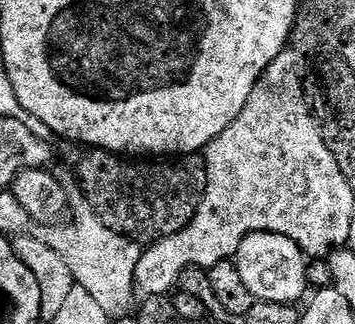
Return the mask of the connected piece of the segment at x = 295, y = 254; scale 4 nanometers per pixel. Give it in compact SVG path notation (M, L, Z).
M253 232L241 240L233 261L237 272L241 272L241 280L245 280L249 292L253 292L253 296L258 301L295 304L300 301L298 298L303 293L304 295L308 293L308 259L303 249L293 240L289 240L289 236L281 236L273 232Z

